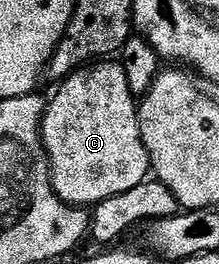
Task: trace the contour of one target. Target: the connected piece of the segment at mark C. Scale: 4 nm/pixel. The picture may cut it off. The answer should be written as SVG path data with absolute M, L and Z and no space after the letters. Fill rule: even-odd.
M97 61L92 65L86 65L73 74L68 75L65 79L60 80L57 92L45 104L45 113L41 117L39 124L39 134L41 137L41 145L45 148L45 158L49 160L49 179L53 182L53 191L64 203L72 203L73 206L82 209L88 208L90 205L96 205L107 201L107 197L115 197L119 193L127 193L127 189L135 189L135 185L146 182L150 178L151 168L149 166L149 154L143 145L143 137L139 129L139 121L137 113L139 103L135 96L131 93L131 85L127 85L127 73L121 68L120 62L117 61Z

